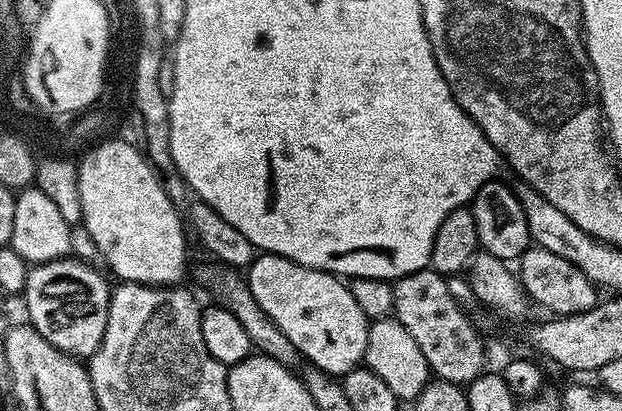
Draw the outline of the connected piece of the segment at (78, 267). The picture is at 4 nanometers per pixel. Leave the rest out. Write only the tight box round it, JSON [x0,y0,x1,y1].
[23,258,111,358]

